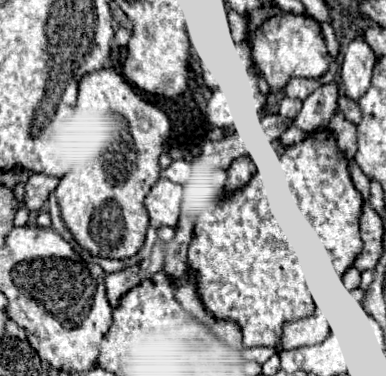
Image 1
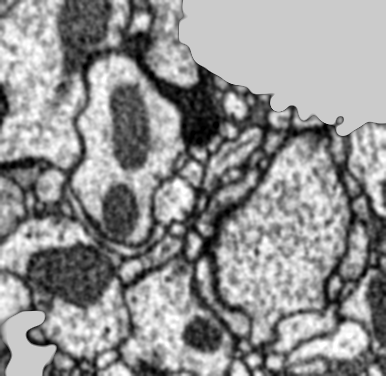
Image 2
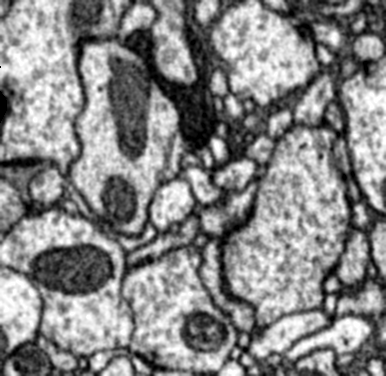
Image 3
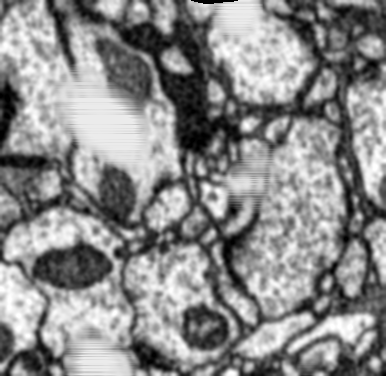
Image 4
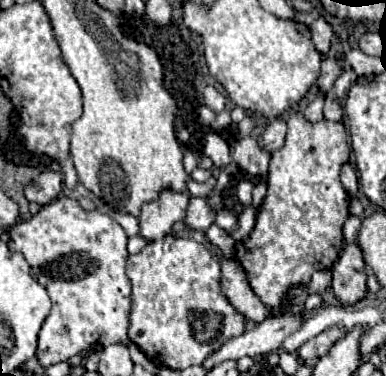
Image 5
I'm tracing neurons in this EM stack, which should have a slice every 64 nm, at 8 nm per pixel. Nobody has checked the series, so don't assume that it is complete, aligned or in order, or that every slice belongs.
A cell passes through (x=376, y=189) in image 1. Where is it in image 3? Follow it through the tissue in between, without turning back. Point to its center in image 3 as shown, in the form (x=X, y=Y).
(x=361, y=218)

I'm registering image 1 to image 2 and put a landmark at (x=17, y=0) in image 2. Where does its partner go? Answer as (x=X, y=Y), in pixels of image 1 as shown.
(x=6, y=5)

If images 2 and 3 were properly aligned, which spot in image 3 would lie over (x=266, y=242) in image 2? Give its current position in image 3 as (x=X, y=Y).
(x=266, y=242)

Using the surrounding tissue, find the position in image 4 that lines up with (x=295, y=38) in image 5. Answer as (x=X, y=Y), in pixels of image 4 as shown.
(x=295, y=38)

